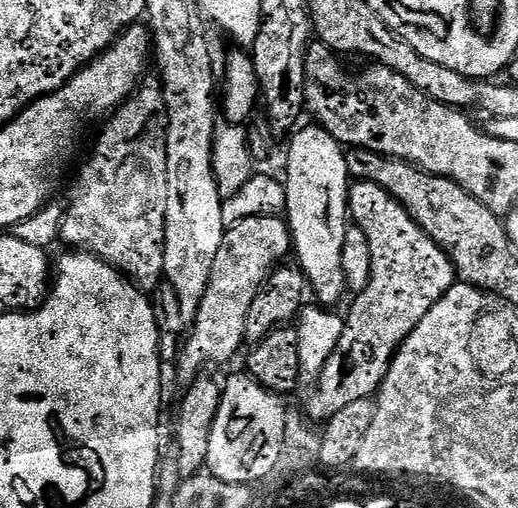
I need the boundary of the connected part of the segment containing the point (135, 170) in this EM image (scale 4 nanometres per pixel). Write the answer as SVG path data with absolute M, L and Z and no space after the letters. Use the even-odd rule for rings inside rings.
M157 82L139 86L130 98L125 99L122 106L113 112L101 124L102 132L94 143L94 152L90 160L78 171L74 184L70 187L70 203L65 204L66 212L62 218L61 242L67 243L67 248L85 251L88 255L94 255L103 259L109 267L115 267L121 271L135 287L141 287L143 291L150 293L164 279L164 241L166 240L166 206L168 205L168 153L166 152L166 102L162 96L162 88Z

